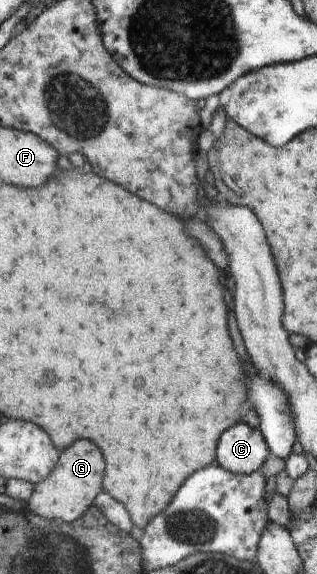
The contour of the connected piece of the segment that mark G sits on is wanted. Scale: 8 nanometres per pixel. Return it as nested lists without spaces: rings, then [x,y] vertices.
[[[80,439],[78,443],[74,443],[74,447],[62,450],[61,461],[44,482],[36,484],[33,497],[26,501],[26,509],[42,518],[76,522],[92,506],[94,497],[102,491],[102,479],[104,459],[98,447],[86,439]]]

